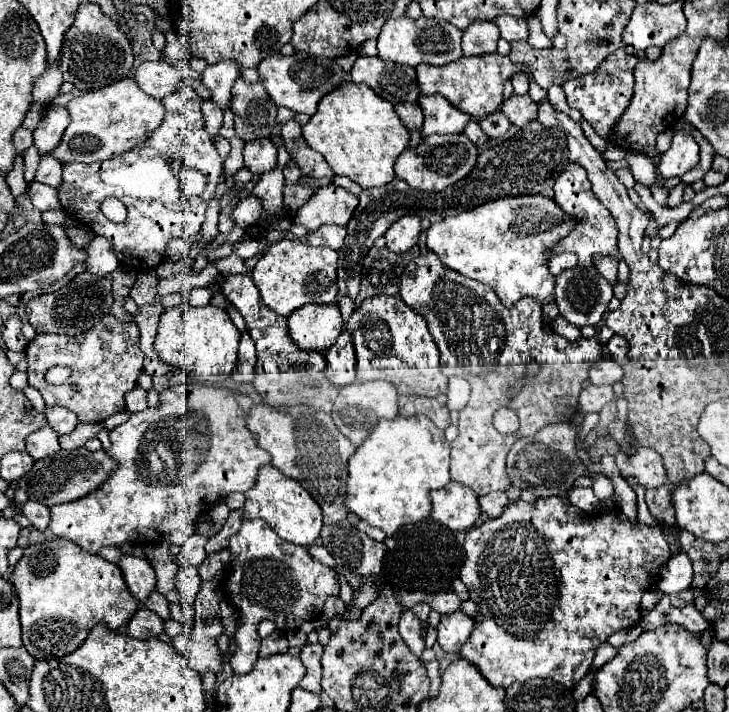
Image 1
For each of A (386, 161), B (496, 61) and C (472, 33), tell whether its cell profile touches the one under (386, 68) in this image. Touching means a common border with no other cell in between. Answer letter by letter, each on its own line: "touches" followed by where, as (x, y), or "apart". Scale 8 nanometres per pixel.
A: touches (371, 90)
B: touches (417, 81)
C: apart

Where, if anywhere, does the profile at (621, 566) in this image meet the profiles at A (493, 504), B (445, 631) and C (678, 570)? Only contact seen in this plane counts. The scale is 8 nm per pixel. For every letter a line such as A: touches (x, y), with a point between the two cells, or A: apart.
A: touches (501, 513)
B: touches (468, 636)
C: touches (661, 567)

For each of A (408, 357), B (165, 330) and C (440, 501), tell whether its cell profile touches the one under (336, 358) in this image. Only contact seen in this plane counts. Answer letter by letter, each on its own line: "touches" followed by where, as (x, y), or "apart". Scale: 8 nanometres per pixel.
A: touches (354, 351)
B: apart
C: apart

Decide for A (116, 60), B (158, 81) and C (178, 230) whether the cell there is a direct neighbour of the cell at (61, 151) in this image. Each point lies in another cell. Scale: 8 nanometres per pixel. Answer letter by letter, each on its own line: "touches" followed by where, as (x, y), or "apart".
A: touches (106, 85)
B: touches (144, 91)
C: touches (125, 151)

